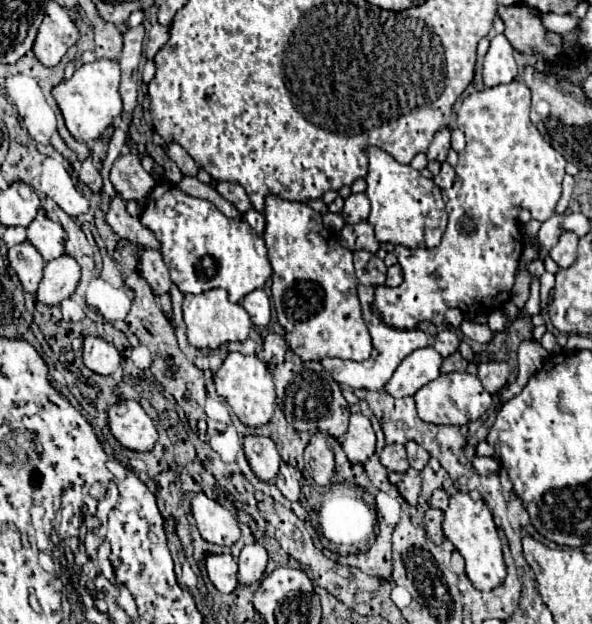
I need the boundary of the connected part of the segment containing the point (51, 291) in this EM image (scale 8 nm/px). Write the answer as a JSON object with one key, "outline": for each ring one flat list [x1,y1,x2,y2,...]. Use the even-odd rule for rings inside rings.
{"outline":[[61,255,47,261,43,269,43,279,37,289,37,301,45,305,59,305,63,299,73,295,79,279,81,267,73,257]]}

